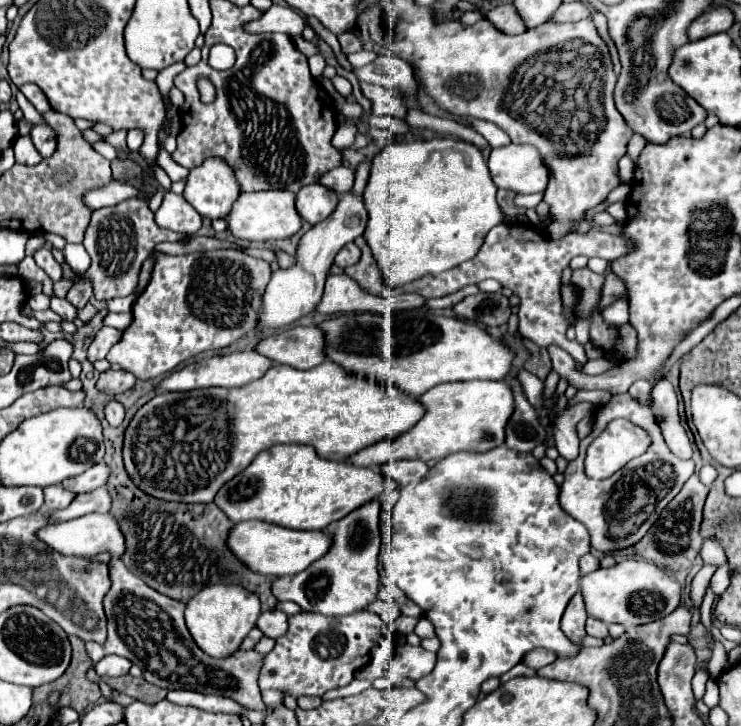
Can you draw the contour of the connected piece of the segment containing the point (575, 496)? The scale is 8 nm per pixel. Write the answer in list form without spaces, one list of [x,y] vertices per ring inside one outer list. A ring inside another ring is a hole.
[[[616,394],[608,404],[604,404],[596,412],[594,428],[590,436],[586,436],[580,442],[578,458],[568,462],[568,468],[564,472],[564,482],[560,486],[560,506],[574,520],[586,526],[586,530],[590,532],[590,546],[594,550],[600,552],[622,550],[642,540],[642,536],[652,528],[660,512],[680,492],[682,484],[692,476],[692,472],[694,472],[694,462],[676,458],[664,444],[660,428],[658,424],[654,424],[654,418],[650,416],[650,408],[646,408],[646,404],[638,404],[638,400],[634,400],[630,394]],[[614,418],[626,418],[632,424],[642,426],[652,436],[652,446],[648,448],[646,454],[628,462],[628,468],[618,470],[614,476],[606,480],[586,478],[584,474],[586,448],[592,442],[592,438],[598,436],[606,428],[606,424],[612,422]]]

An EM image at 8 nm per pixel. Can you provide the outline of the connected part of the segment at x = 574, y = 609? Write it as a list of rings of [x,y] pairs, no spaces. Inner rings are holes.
[[[576,592],[572,596],[572,600],[568,602],[566,606],[566,612],[561,619],[561,629],[572,642],[580,644],[582,636],[586,634],[584,632],[584,622],[586,622],[588,614],[586,614],[586,608],[584,608],[584,600],[582,600],[582,594]]]

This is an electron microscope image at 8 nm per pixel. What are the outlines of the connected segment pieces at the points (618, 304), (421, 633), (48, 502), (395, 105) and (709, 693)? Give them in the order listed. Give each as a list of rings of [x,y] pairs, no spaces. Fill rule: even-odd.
[[[618,298],[616,302],[612,302],[610,306],[602,310],[602,316],[610,324],[620,324],[620,326],[626,324],[628,322],[628,302],[624,298]]]
[[[422,616],[422,618],[418,618],[418,624],[416,624],[414,632],[416,632],[420,638],[434,638],[434,636],[436,636],[434,626],[432,626],[432,624],[430,624],[430,620],[426,620],[424,616]]]
[[[60,484],[44,488],[44,508],[46,510],[66,508],[72,502],[72,498],[74,498],[74,494],[68,492],[68,490],[64,490]]]
[[[362,84],[362,92],[366,98],[372,100],[372,114],[406,118],[408,110],[400,98],[400,92],[382,86],[372,86],[372,84]]]
[[[708,680],[706,684],[706,694],[702,698],[702,702],[708,706],[708,708],[714,708],[718,704],[718,686],[714,680]]]

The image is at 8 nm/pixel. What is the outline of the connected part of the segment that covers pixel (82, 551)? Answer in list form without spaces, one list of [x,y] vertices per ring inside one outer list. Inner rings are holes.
[[[94,514],[94,516],[80,516],[68,522],[54,522],[46,528],[38,530],[38,540],[42,540],[48,548],[62,552],[64,556],[94,556],[98,552],[108,552],[112,556],[120,556],[124,552],[124,536],[120,534],[118,522],[110,514]]]

